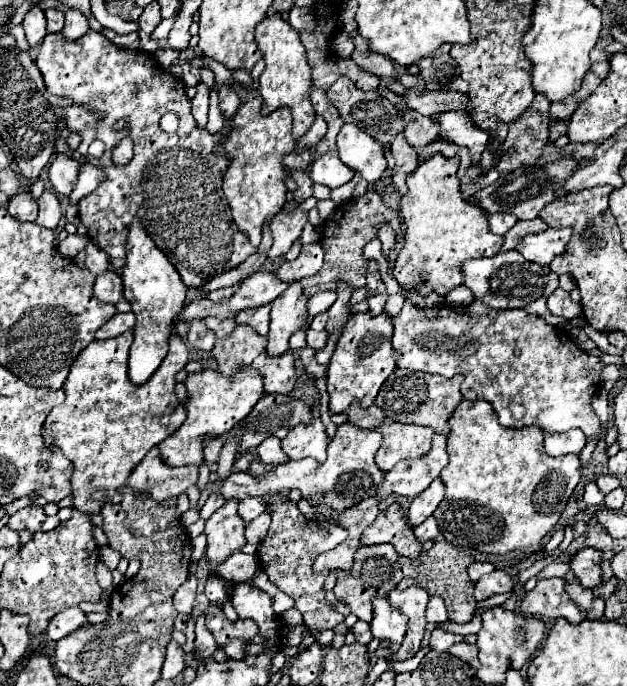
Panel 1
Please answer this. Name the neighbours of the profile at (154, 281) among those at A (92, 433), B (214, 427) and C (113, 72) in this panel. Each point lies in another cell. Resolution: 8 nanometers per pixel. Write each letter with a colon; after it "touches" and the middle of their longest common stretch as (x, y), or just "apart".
A: touches (158, 365)
B: apart
C: touches (154, 244)

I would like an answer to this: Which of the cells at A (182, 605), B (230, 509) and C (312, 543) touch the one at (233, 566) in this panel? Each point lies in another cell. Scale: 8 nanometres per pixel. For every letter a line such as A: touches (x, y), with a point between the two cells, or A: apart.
A: apart
B: touches (226, 557)
C: touches (258, 560)

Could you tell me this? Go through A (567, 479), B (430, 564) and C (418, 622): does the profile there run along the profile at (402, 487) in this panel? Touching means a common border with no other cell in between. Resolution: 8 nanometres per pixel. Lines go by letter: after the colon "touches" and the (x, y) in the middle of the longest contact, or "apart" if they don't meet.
A: touches (448, 455)
B: apart
C: apart

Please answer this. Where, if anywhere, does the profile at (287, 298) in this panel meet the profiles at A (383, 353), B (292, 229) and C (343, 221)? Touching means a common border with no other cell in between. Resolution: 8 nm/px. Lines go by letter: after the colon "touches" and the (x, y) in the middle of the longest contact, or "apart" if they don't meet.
A: apart
B: apart
C: touches (302, 289)

